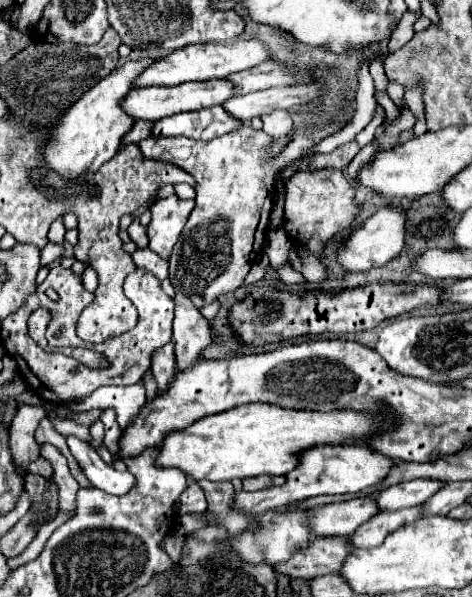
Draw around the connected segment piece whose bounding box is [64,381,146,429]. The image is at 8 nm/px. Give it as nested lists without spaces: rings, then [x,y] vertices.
[[[134,383],[130,387],[98,387],[94,395],[88,395],[86,399],[76,399],[74,403],[64,403],[74,413],[92,411],[92,409],[116,409],[120,427],[128,427],[130,419],[138,415],[138,411],[146,403],[146,391],[144,383]]]

